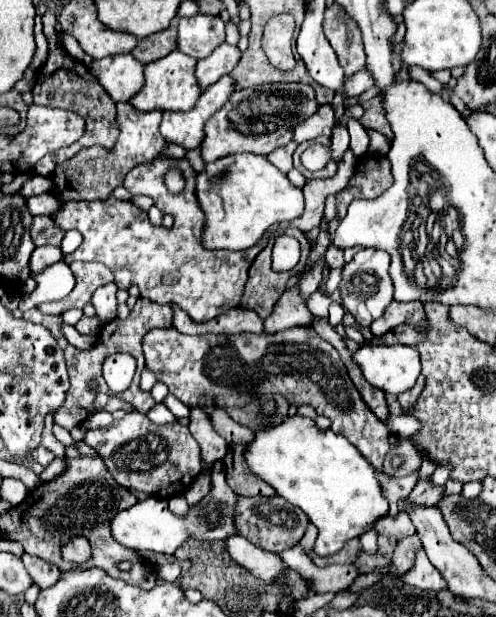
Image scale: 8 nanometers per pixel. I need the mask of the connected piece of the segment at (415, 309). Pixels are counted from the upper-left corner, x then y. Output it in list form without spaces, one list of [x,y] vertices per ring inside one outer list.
[[[392,300],[382,318],[372,322],[370,328],[375,336],[381,336],[400,324],[414,324],[420,332],[428,330],[428,321],[425,320],[422,302],[396,302]]]

